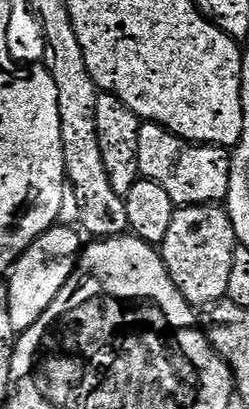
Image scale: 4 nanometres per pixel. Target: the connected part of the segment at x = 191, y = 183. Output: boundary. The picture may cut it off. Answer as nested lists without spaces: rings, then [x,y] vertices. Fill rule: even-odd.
[[[144,122],[136,134],[136,168],[141,179],[158,184],[162,192],[170,196],[173,207],[210,206],[228,201],[232,171],[229,151],[219,146],[189,144],[177,138],[175,134],[168,133],[164,127],[156,125],[155,122]]]

